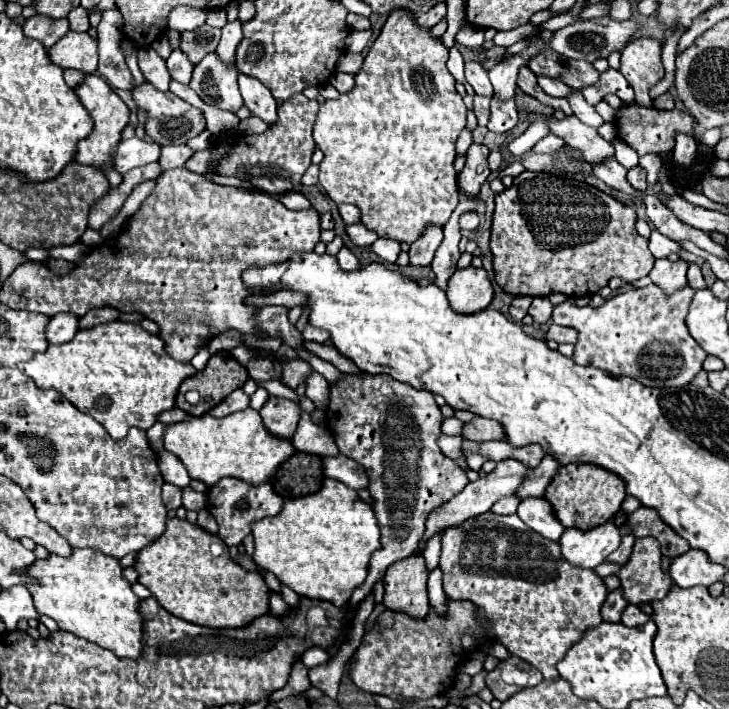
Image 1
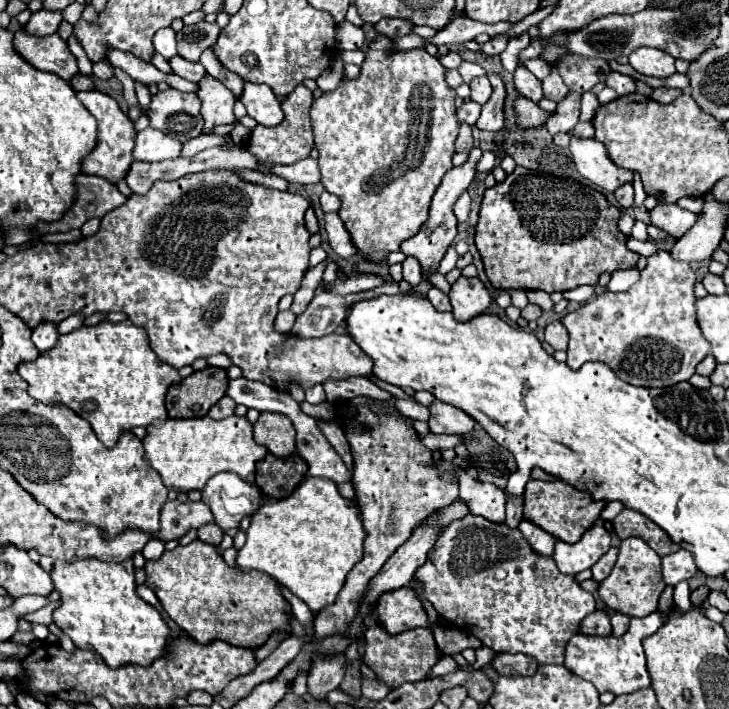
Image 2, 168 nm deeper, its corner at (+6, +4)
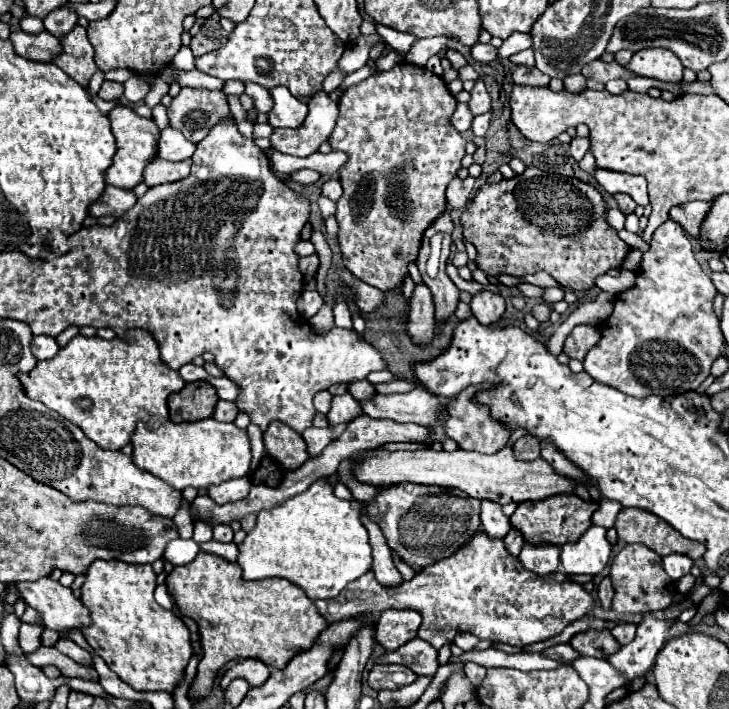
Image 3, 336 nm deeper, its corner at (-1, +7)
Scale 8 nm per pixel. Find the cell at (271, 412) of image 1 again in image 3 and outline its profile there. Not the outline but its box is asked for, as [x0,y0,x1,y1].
[263,422,309,472]

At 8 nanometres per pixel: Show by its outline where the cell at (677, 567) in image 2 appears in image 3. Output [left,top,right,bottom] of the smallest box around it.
[663,556,693,582]

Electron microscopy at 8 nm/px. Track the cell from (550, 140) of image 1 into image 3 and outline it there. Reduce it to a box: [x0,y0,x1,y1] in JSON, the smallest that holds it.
[571,136,589,162]

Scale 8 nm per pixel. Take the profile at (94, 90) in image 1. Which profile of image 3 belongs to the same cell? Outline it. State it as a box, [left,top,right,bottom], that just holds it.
[105,106,159,190]

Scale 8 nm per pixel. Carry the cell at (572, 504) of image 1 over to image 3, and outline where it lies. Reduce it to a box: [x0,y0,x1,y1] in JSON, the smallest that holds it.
[511,496,597,546]

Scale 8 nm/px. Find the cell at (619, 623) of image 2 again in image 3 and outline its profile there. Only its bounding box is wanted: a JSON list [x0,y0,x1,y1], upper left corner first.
[611,622,635,646]

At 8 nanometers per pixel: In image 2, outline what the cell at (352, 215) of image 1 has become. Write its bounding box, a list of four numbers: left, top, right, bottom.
[320,191,340,213]

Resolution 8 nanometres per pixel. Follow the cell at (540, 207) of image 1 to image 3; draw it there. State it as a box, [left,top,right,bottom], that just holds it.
[461,168,627,290]

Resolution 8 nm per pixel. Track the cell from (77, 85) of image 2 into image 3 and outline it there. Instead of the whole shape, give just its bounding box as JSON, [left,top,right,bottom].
[99,82,123,100]

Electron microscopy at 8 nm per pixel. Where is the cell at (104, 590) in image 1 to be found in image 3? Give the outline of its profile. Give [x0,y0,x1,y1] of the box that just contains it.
[81,560,193,692]

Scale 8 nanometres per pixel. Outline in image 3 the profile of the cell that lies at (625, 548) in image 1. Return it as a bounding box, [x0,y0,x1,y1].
[597,576,613,610]

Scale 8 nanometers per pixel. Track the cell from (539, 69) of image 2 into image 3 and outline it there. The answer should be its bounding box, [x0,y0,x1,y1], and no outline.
[509,48,535,66]

